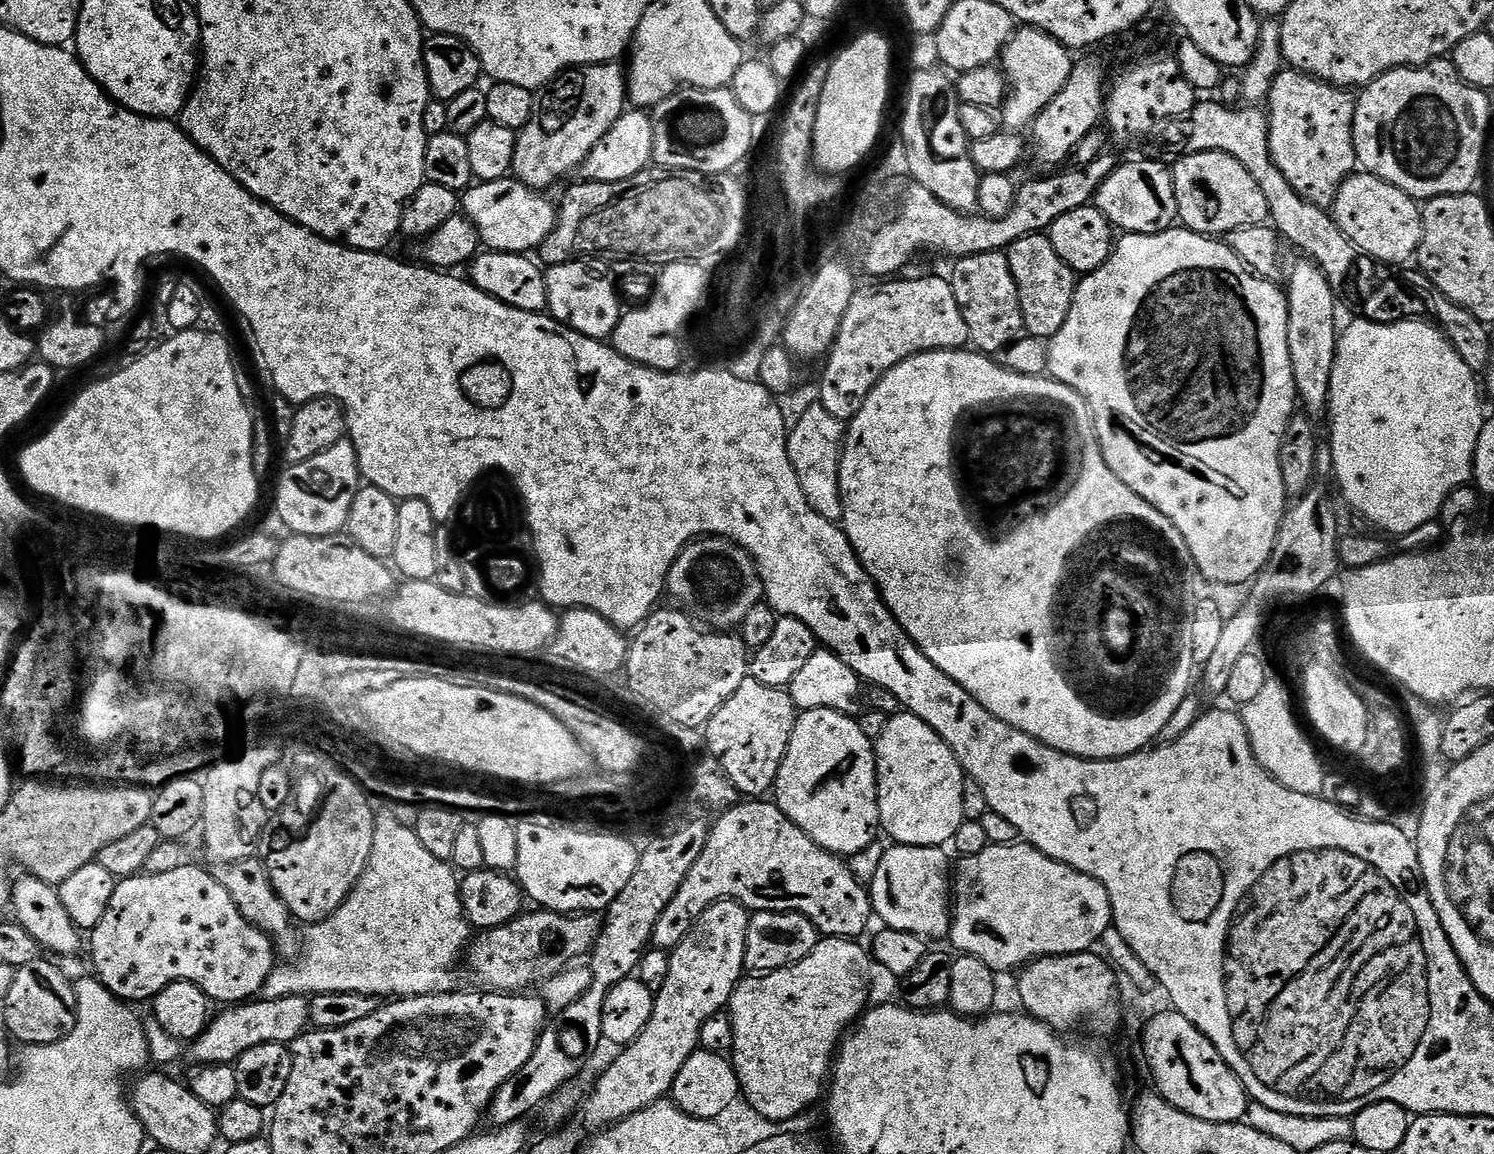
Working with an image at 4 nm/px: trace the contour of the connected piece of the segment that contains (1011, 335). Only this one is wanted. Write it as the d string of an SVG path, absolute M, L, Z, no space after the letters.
M987 252L962 256L955 261L950 275L954 298L962 318L966 318L966 330L971 347L985 354L995 354L1017 341L1024 332L1024 319L1018 286L1010 270L1010 262L1004 252Z

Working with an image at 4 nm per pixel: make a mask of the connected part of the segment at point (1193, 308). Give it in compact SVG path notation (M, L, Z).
M1173 226L1165 232L1149 236L1124 234L1115 241L1107 262L1098 270L1087 273L1077 283L1070 312L1066 314L1066 322L1062 322L1062 330L1058 330L1058 334L1047 341L1047 375L1070 386L1082 397L1095 428L1098 426L1098 414L1106 412L1108 424L1116 426L1116 434L1142 436L1142 440L1148 440L1146 454L1150 456L1142 462L1138 462L1134 454L1130 454L1130 462L1128 458L1122 460L1122 456L1110 456L1110 448L1103 452L1106 462L1115 467L1118 478L1122 478L1122 482L1126 482L1126 486L1130 486L1138 498L1158 509L1176 527L1178 534L1182 534L1184 545L1190 550L1195 571L1200 571L1212 584L1247 585L1255 581L1272 557L1276 535L1286 511L1286 493L1278 454L1288 423L1297 411L1298 399L1287 346L1288 297L1283 291L1279 292L1272 282L1271 279L1253 274L1241 262L1238 254L1234 254L1234 250L1230 250L1230 246L1220 238L1203 236L1183 226Z

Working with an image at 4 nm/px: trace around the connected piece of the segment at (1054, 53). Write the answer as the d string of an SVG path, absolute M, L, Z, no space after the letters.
M1024 26L1013 31L1012 39L1004 45L1003 60L1002 71L1007 77L1010 91L1002 108L1002 116L1004 112L1009 129L1024 130L1024 127L1027 124L1029 127L1035 121L1036 115L1066 86L1072 73L1074 56L1069 49L1041 28Z

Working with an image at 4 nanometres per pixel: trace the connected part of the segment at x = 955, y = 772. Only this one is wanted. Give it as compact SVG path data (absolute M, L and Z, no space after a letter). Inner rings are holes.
M901 710L894 716L887 717L884 729L880 732L880 737L875 737L874 751L876 753L876 785L878 786L878 806L880 807L880 827L883 835L888 835L890 841L897 845L908 845L910 847L941 847L947 845L956 837L956 832L963 826L965 818L963 816L963 784L966 773L960 767L960 759L952 753L952 748L941 736L936 733L922 718L918 718L912 712Z

